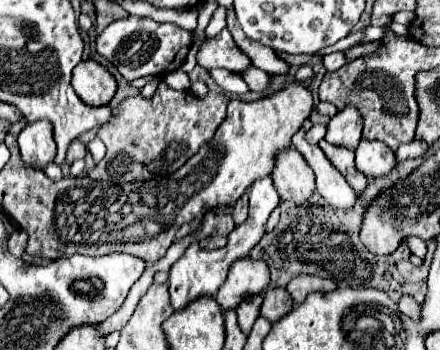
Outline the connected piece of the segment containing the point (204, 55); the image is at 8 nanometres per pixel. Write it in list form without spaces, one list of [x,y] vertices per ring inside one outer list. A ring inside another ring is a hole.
[[[222,29],[216,37],[202,41],[196,53],[196,61],[204,69],[224,67],[232,73],[240,73],[250,65],[250,59],[238,49],[228,29]]]

